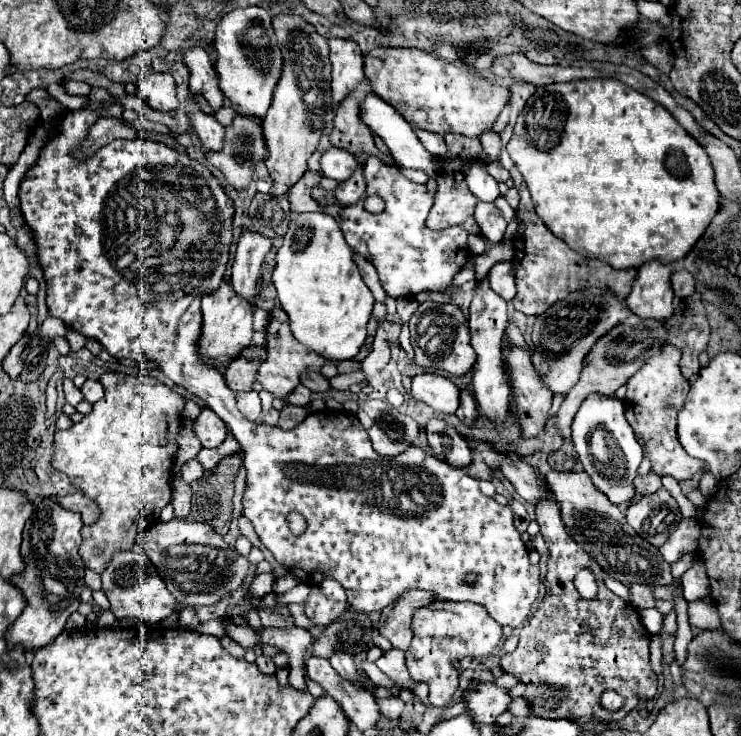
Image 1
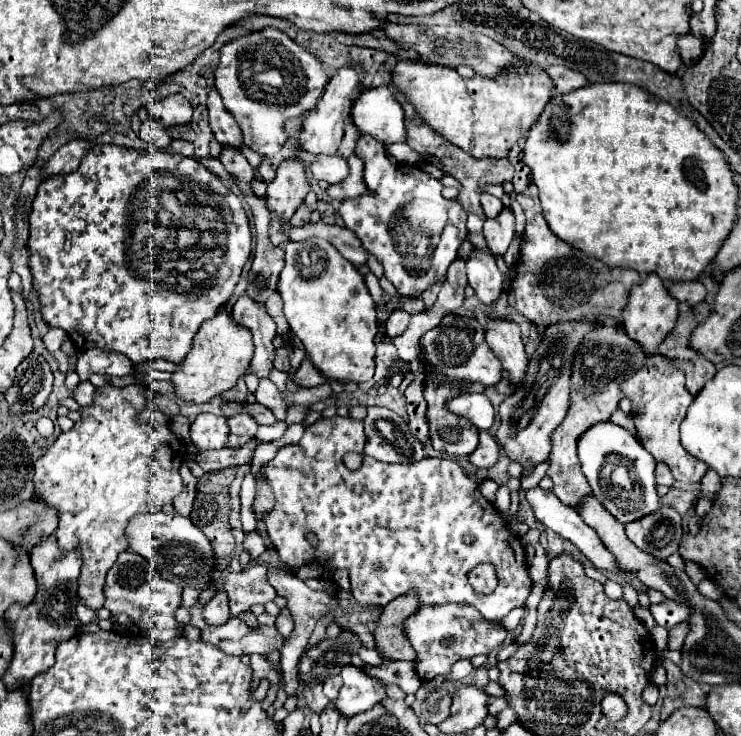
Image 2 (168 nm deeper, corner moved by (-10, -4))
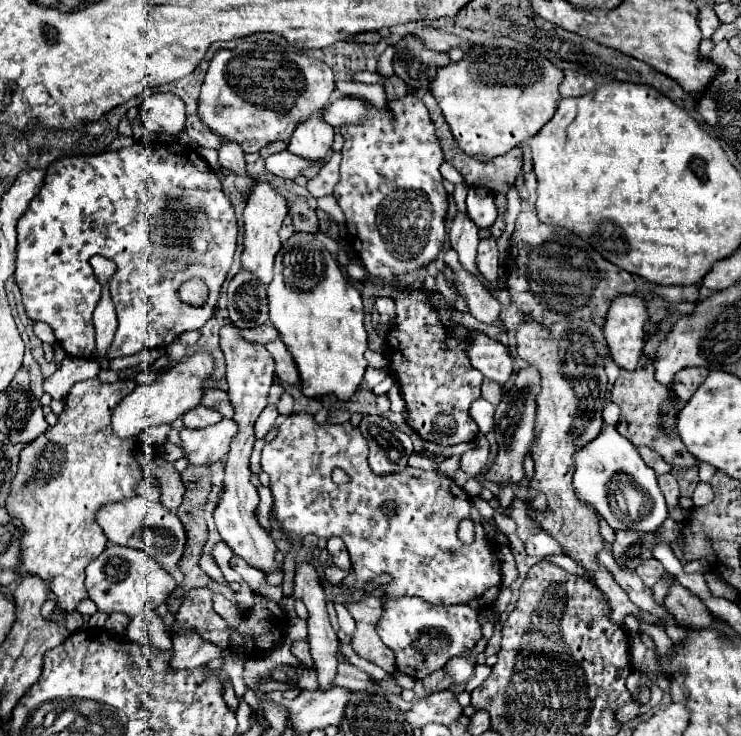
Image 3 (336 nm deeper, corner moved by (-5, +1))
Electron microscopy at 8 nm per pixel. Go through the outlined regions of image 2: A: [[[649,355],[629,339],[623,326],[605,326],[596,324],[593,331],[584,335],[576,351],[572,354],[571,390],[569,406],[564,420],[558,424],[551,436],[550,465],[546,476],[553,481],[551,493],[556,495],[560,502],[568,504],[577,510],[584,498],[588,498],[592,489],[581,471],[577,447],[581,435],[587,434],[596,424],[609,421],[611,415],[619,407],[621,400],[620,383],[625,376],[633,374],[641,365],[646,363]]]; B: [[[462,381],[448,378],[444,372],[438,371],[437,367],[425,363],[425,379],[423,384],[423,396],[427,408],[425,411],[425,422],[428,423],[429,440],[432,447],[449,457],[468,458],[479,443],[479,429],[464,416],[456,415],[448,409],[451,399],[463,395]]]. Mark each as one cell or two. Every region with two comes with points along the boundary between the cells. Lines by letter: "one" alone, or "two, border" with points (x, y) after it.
A: one
B: one

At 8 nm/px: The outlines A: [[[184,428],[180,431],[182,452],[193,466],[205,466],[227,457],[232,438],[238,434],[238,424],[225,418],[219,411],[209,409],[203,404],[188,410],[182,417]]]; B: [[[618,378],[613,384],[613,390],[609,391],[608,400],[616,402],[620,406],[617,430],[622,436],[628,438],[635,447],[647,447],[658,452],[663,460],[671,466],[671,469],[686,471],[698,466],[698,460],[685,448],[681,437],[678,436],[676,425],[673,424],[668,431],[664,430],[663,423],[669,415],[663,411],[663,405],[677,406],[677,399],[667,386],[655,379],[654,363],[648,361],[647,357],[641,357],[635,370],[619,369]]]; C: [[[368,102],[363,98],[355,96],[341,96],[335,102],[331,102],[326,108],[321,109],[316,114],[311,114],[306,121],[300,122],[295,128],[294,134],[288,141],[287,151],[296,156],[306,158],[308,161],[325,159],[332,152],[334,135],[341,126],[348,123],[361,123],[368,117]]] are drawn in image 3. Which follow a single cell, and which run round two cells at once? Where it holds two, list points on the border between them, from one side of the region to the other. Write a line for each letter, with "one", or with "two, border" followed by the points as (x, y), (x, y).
A: two, border (223, 417), (205, 427), (184, 427)
B: one
C: two, border (324, 109), (322, 118), (336, 130)

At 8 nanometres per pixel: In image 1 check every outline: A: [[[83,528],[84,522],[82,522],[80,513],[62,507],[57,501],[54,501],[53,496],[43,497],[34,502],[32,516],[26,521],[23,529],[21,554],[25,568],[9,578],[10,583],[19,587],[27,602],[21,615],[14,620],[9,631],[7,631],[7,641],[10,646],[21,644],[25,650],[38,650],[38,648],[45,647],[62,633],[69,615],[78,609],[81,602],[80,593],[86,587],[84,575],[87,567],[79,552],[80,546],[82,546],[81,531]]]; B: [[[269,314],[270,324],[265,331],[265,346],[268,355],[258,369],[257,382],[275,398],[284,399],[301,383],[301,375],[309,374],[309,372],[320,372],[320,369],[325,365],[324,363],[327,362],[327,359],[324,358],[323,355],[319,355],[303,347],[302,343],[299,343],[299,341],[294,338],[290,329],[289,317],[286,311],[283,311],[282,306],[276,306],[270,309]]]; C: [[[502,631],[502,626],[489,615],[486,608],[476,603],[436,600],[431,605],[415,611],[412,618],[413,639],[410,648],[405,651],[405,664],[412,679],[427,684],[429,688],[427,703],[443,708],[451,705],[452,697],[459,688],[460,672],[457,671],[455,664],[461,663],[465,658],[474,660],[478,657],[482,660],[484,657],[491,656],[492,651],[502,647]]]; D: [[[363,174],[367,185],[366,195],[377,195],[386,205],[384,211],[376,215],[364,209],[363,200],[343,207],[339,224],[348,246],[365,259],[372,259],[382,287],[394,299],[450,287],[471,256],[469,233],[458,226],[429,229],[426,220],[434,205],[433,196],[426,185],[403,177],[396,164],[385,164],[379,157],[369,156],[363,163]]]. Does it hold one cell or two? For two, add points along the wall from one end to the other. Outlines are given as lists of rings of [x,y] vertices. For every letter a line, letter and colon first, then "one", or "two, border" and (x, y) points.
A: one
B: one
C: one
D: one

